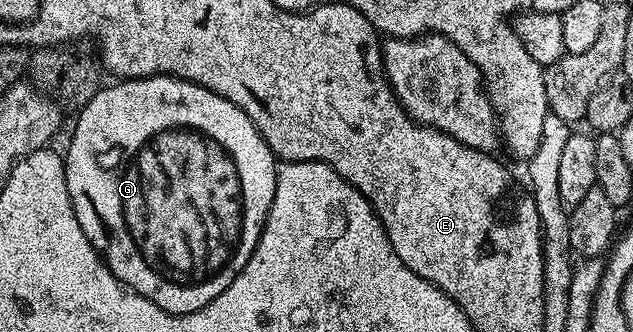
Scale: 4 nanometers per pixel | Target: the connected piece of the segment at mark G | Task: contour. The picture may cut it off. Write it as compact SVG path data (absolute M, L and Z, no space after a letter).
M148 75L146 79L113 81L110 87L108 84L95 92L76 114L77 124L74 125L73 136L69 139L69 148L64 148L63 158L67 193L75 209L79 229L87 233L87 241L91 241L91 245L104 259L116 279L135 289L135 293L147 297L147 301L159 305L159 309L172 315L195 313L203 309L203 305L219 297L219 293L223 293L223 289L231 285L243 265L247 265L261 236L265 217L275 195L279 163L259 129L255 129L247 113L243 113L243 109L239 109L231 101L219 97L214 91L208 91L206 87L200 87L198 83L178 79L176 75Z

